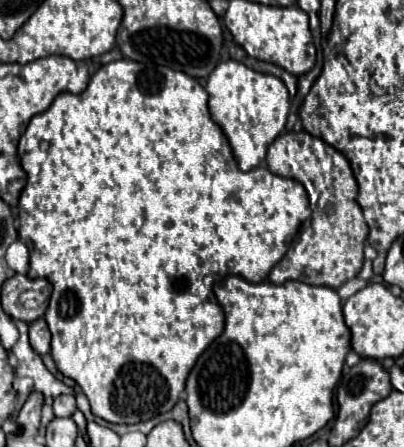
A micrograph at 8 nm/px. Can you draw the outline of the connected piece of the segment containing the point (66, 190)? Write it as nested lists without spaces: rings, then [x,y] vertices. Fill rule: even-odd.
[[[120,59],[100,67],[82,93],[60,93],[48,111],[32,117],[30,127],[20,139],[18,155],[22,169],[28,175],[28,183],[18,205],[18,239],[30,251],[28,277],[44,277],[54,289],[44,315],[52,333],[52,359],[62,375],[74,379],[82,387],[90,401],[92,413],[108,423],[130,425],[148,421],[170,411],[178,403],[180,393],[186,387],[186,377],[196,359],[224,331],[224,311],[212,291],[214,281],[224,275],[240,275],[254,283],[266,281],[272,267],[286,255],[288,243],[292,243],[296,237],[302,221],[310,217],[308,193],[302,183],[274,175],[268,169],[248,173],[238,169],[226,135],[208,113],[206,89],[190,75],[172,71],[164,65]]]

